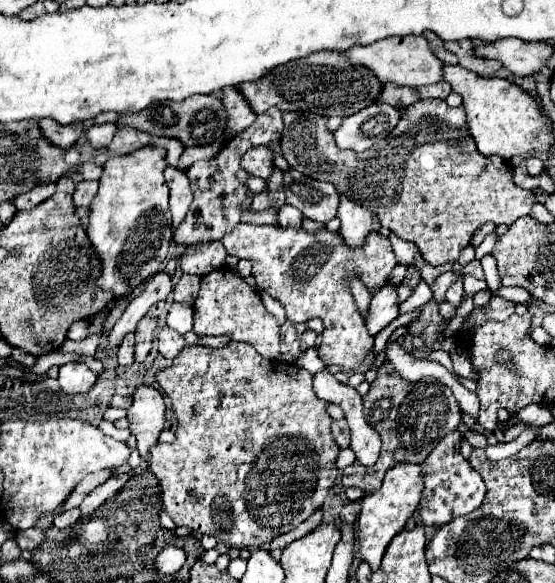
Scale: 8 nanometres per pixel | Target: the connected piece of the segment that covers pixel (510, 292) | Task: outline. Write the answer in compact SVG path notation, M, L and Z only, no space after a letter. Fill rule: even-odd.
M499 287L497 291L491 291L491 295L499 295L503 299L509 299L513 303L523 303L523 305L527 305L531 299L523 287Z

